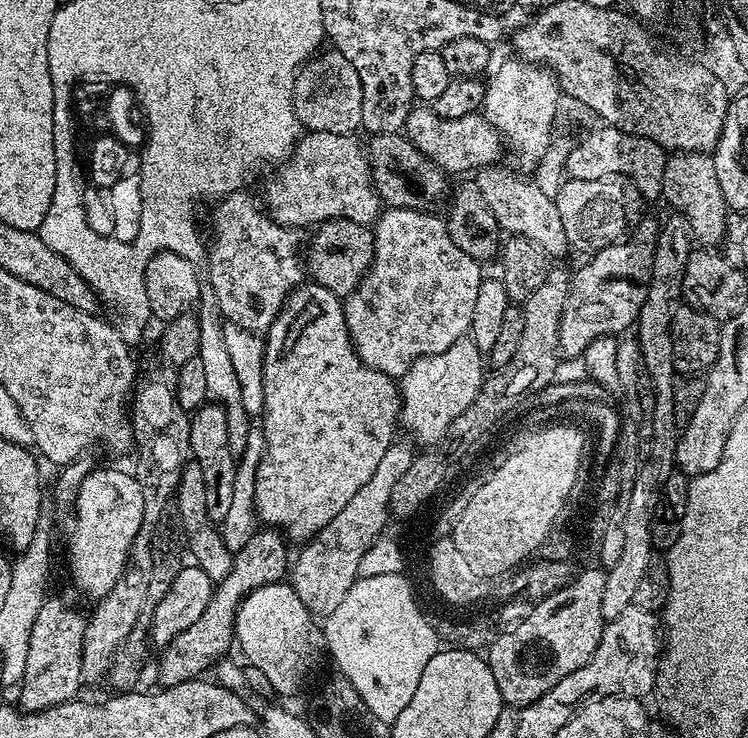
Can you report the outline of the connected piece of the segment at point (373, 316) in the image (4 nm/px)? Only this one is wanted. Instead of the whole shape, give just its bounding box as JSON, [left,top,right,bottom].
[342,207,481,378]

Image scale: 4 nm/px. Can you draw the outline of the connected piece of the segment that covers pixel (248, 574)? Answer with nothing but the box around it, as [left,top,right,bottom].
[160,526,289,688]

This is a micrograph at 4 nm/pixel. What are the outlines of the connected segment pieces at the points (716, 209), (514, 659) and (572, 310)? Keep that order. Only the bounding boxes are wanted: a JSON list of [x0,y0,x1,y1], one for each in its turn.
[[660,152,730,246],[486,566,606,708],[560,220,658,357]]

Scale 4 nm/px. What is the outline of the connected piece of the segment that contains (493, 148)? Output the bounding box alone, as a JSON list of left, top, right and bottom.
[403,106,502,174]

